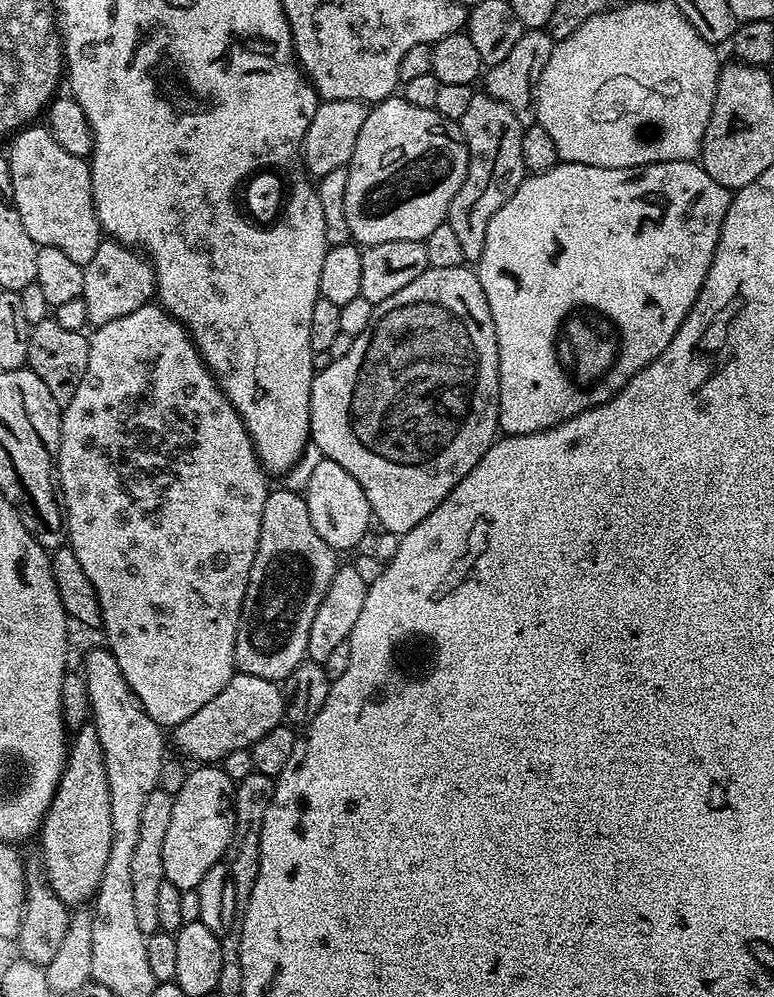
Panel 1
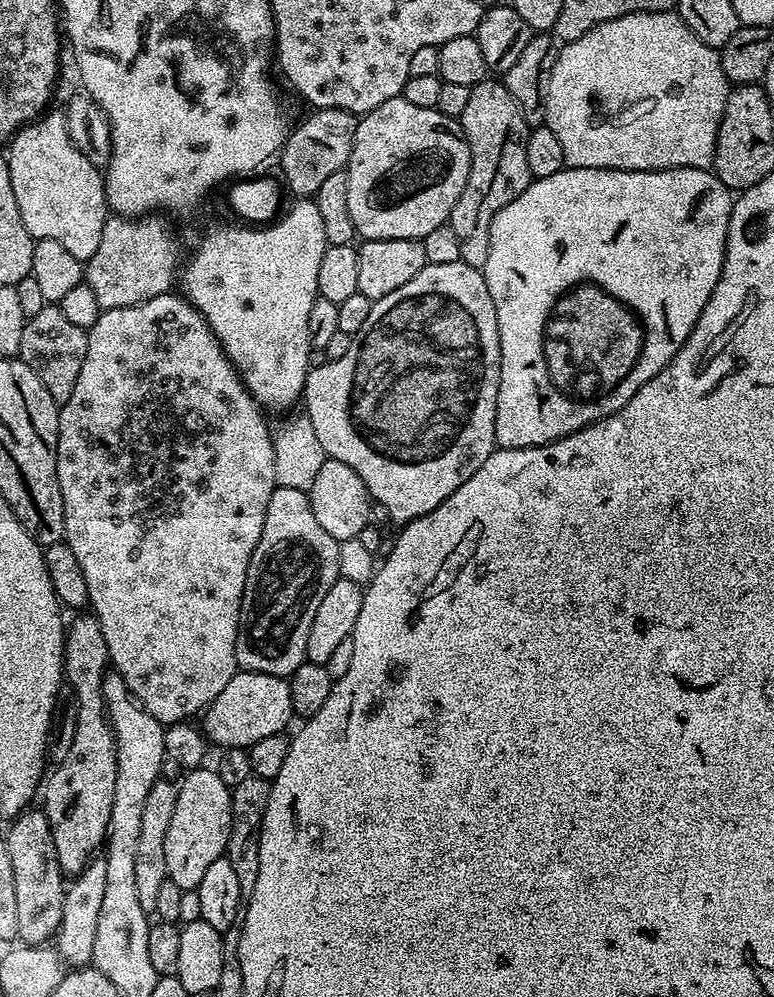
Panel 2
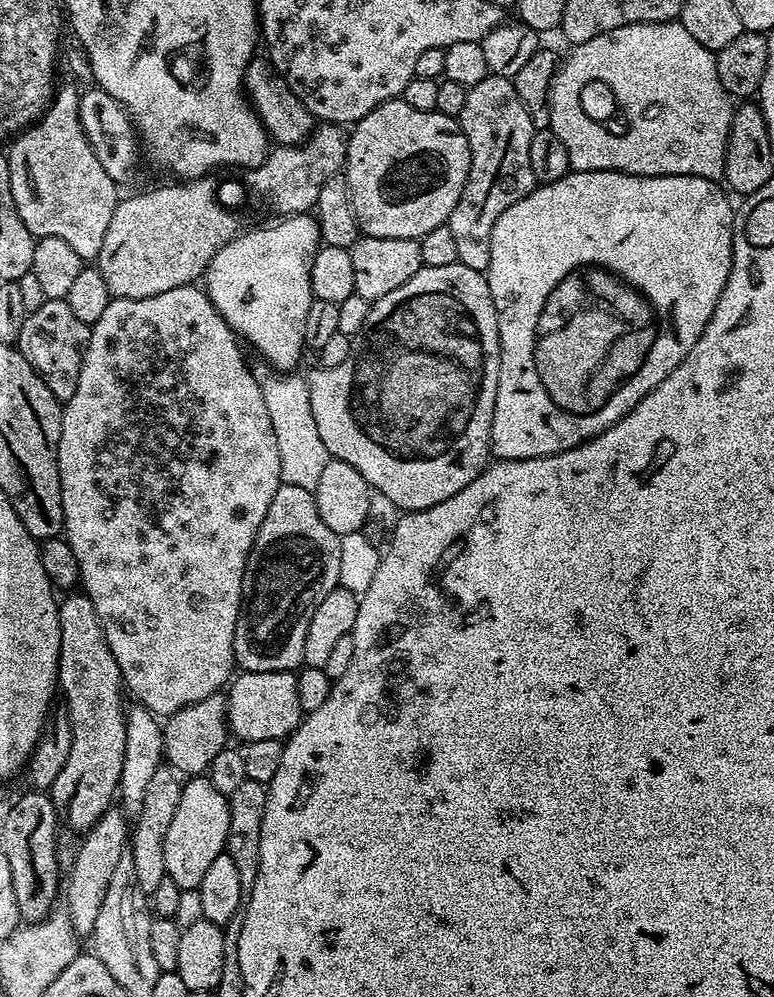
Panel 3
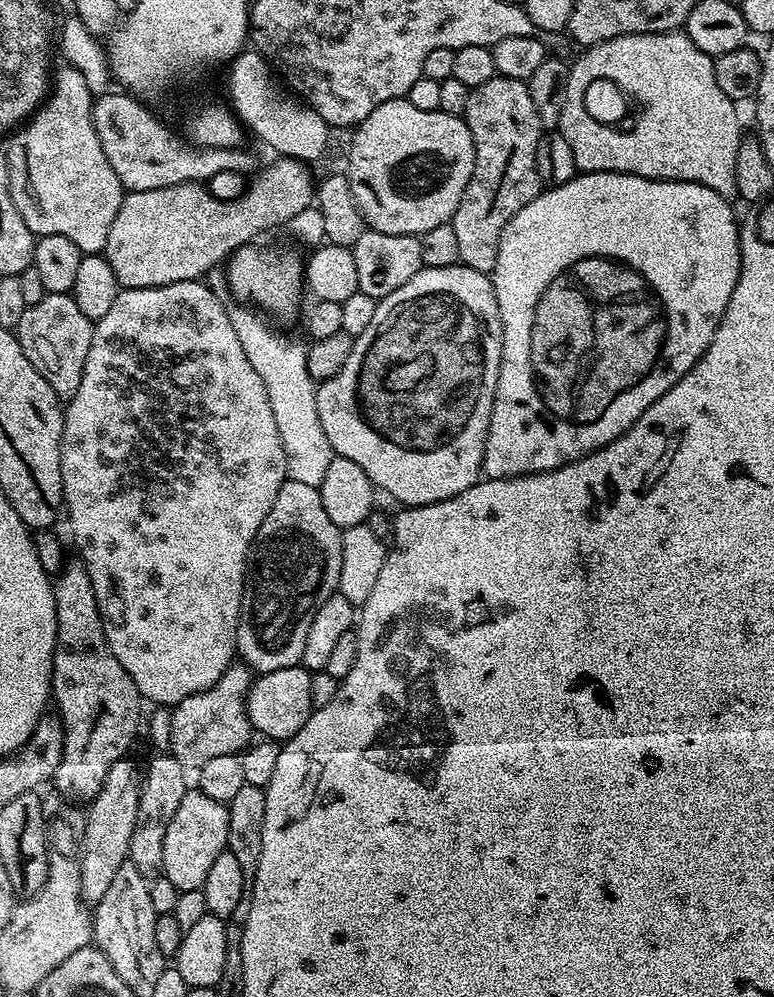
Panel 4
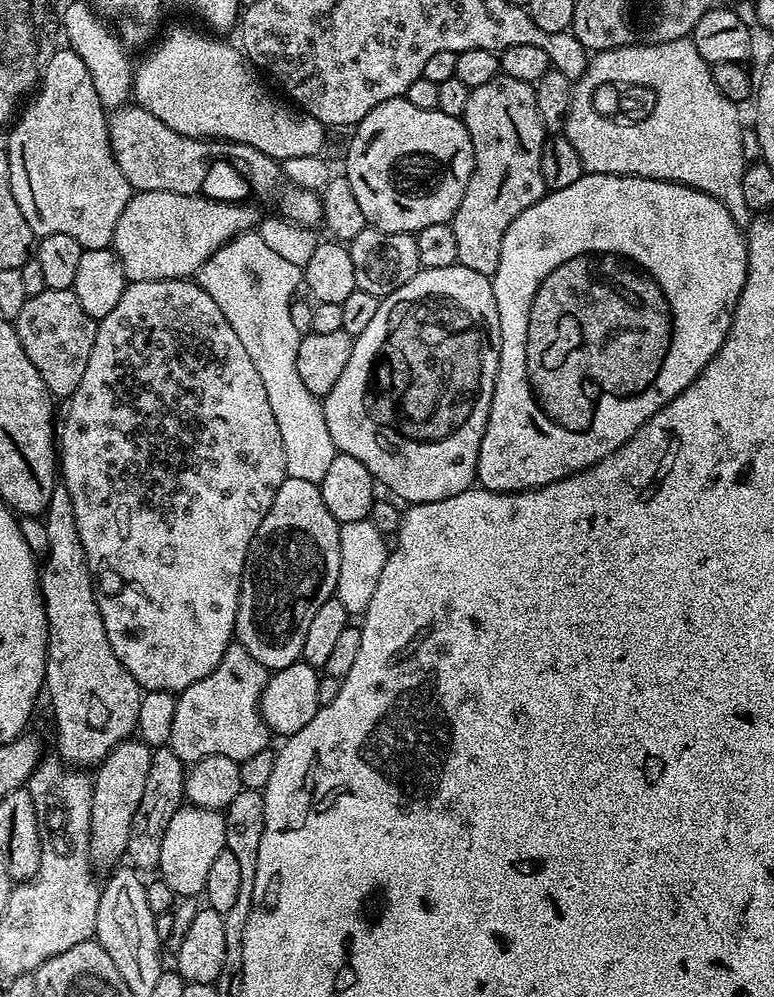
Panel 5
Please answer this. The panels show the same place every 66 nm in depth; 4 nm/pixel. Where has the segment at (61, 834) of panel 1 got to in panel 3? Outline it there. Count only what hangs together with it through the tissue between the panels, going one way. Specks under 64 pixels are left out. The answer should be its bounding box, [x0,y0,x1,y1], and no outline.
[50,594,126,834]

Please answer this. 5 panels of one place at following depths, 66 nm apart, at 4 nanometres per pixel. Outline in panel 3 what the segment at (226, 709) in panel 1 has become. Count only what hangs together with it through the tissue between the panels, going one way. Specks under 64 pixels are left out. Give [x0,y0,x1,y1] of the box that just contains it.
[226,671,302,742]

